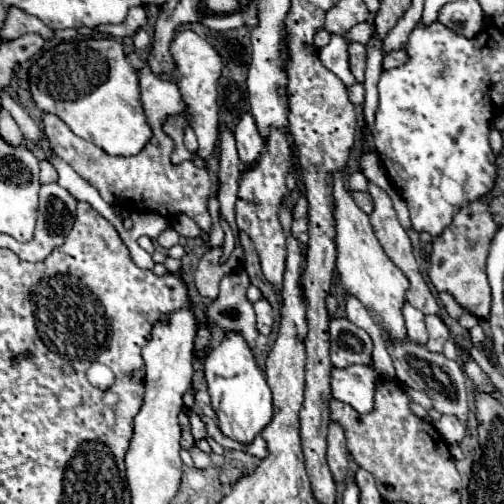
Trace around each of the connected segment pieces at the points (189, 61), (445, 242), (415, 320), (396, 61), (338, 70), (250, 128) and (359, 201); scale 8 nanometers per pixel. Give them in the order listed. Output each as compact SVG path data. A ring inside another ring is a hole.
M180 31L174 35L170 43L170 57L176 63L176 69L172 71L174 83L180 89L182 101L184 101L184 111L178 115L172 115L164 123L166 135L174 141L174 151L170 155L172 163L182 163L186 159L194 159L194 155L202 155L202 159L210 159L216 149L216 139L218 139L218 105L216 105L216 83L222 71L222 63L218 53L214 51L212 45L208 45L206 39L198 37L194 31ZM192 127L196 137L198 137L198 151L192 153L184 145L184 129Z
M472 201L466 207L462 207L456 215L450 227L432 241L432 253L430 253L430 281L438 291L448 291L462 303L468 313L476 315L478 319L488 319L490 313L490 287L486 279L486 255L490 241L496 233L498 225L490 217L488 203L484 201Z
M404 303L402 313L404 313L404 319L406 319L408 337L412 341L424 345L428 341L428 333L426 333L426 327L424 327L424 315L418 309L414 309L410 303Z
M400 49L400 51L392 51L386 59L384 59L384 69L392 69L392 67L400 67L402 63L406 63L406 59L408 59L408 55L406 55L406 51L404 49Z
M332 35L330 43L326 47L322 47L322 51L318 51L318 55L320 55L322 65L326 69L330 69L334 75L338 75L338 79L346 87L352 87L356 83L356 79L348 67L348 43L344 41L344 37Z
M242 113L240 121L234 129L234 135L236 135L236 143L238 143L238 155L240 155L242 163L246 167L250 167L264 147L258 127L254 123L254 117L250 113Z
M358 191L358 193L352 193L352 197L354 197L354 201L356 201L356 205L366 213L366 215L370 215L372 211L374 211L374 201L370 199L370 193L368 191Z

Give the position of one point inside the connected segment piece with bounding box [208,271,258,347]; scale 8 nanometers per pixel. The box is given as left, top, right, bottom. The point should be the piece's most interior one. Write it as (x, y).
(231, 311)

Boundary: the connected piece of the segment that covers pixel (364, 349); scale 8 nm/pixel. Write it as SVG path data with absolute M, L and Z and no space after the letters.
M344 317L330 319L330 359L334 367L370 363L372 339Z

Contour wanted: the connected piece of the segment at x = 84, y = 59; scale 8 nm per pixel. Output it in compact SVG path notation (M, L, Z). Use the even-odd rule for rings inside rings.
M110 37L74 39L44 53L30 67L30 93L36 107L58 115L72 133L92 141L108 155L136 155L152 137L152 131L140 103L138 75L126 61L122 45Z

